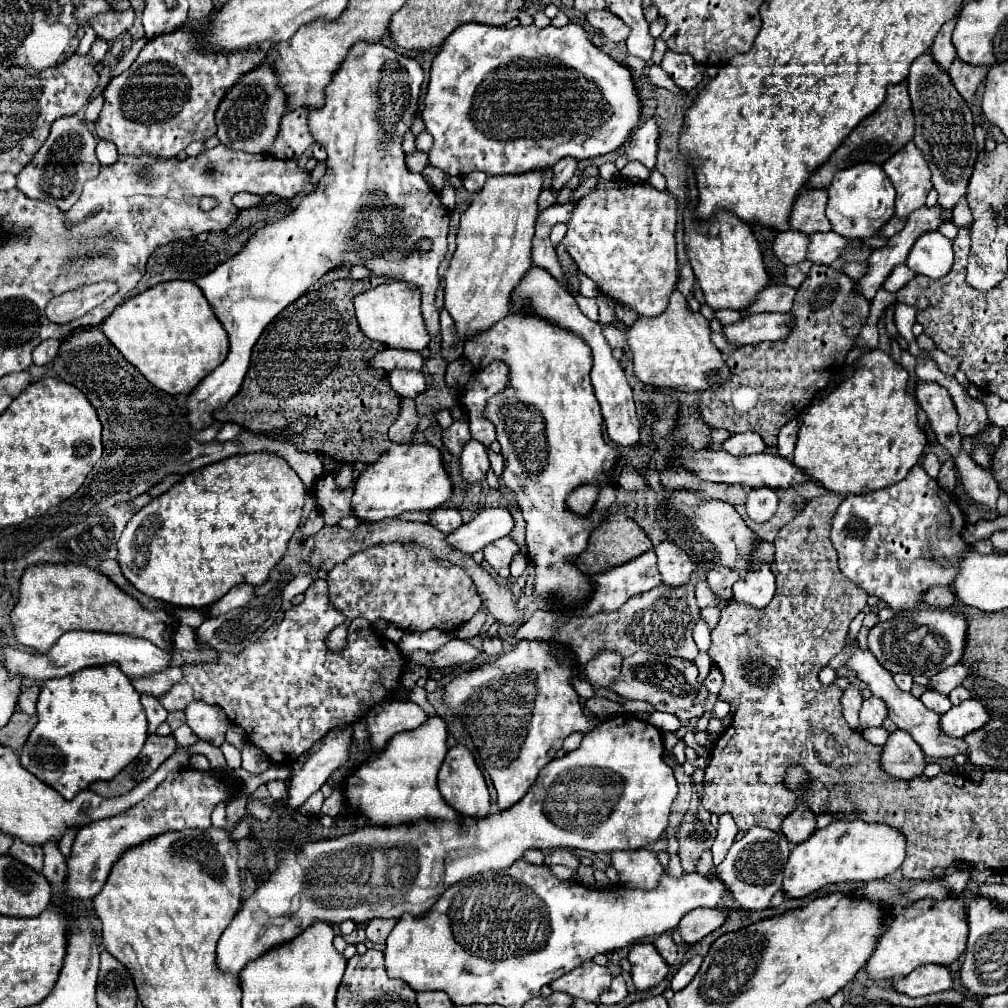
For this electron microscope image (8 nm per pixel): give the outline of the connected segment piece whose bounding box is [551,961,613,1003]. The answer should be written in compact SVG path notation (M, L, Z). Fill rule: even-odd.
M587 961L575 967L571 973L565 973L563 977L555 979L551 983L551 989L595 1003L599 995L611 985L611 979L613 975L609 967L601 967L601 965L595 965L593 961Z

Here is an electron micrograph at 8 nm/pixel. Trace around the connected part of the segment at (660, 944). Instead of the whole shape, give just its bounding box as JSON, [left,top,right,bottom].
[653,931,677,965]

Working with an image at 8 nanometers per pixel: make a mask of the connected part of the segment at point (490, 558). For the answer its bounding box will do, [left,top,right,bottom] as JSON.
[485,537,519,579]

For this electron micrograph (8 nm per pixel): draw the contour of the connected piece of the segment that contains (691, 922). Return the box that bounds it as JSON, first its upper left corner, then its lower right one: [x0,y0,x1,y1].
[677,909,727,945]

